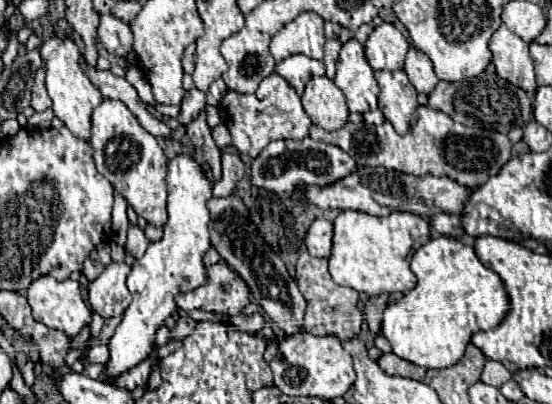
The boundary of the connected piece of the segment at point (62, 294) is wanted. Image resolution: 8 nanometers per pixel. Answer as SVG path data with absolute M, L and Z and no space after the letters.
M45 275L39 277L31 283L31 287L27 289L27 299L29 305L33 309L33 319L39 323L45 323L51 329L63 331L67 333L67 337L77 337L79 331L87 325L91 325L91 315L93 311L89 309L89 305L83 301L81 297L81 289L79 283L73 279L65 279L65 281L55 281L53 277Z

